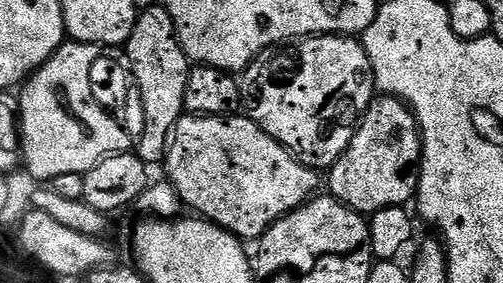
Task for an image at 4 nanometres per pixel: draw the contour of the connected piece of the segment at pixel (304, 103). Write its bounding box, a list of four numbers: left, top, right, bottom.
[241,34,376,172]

